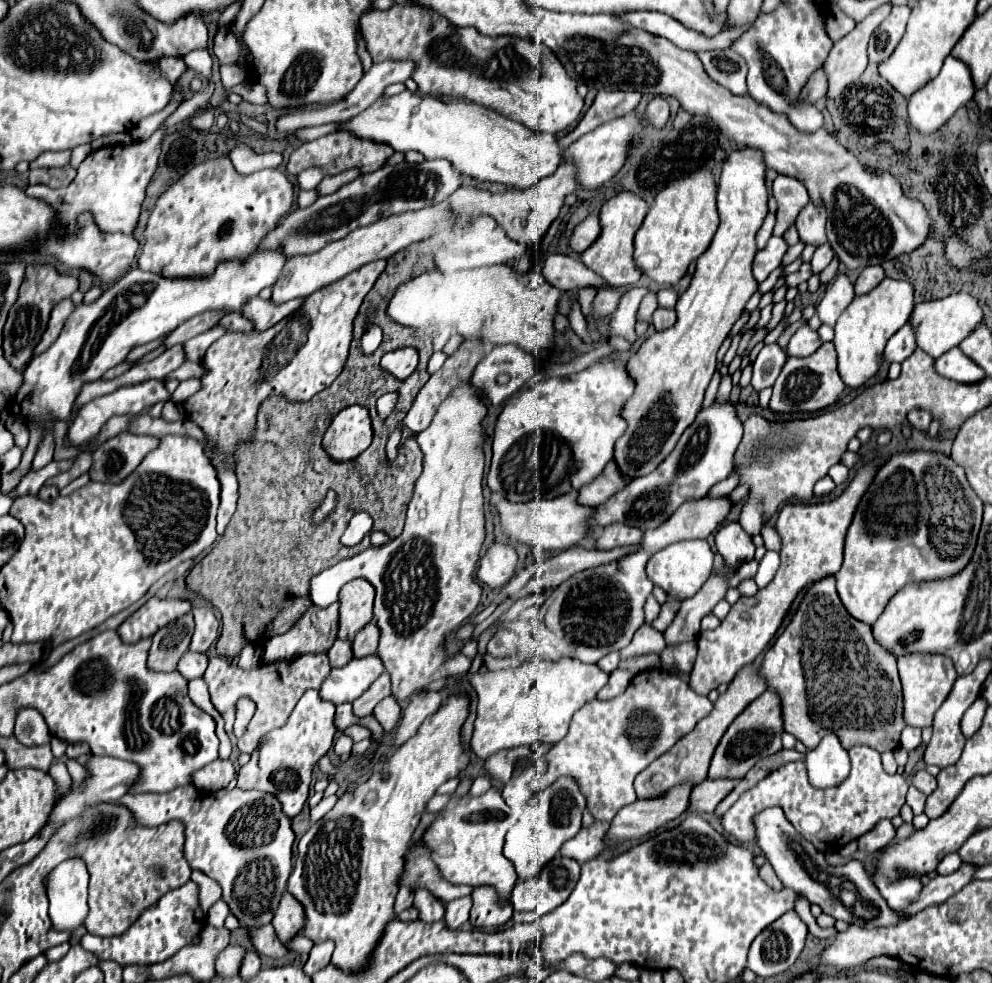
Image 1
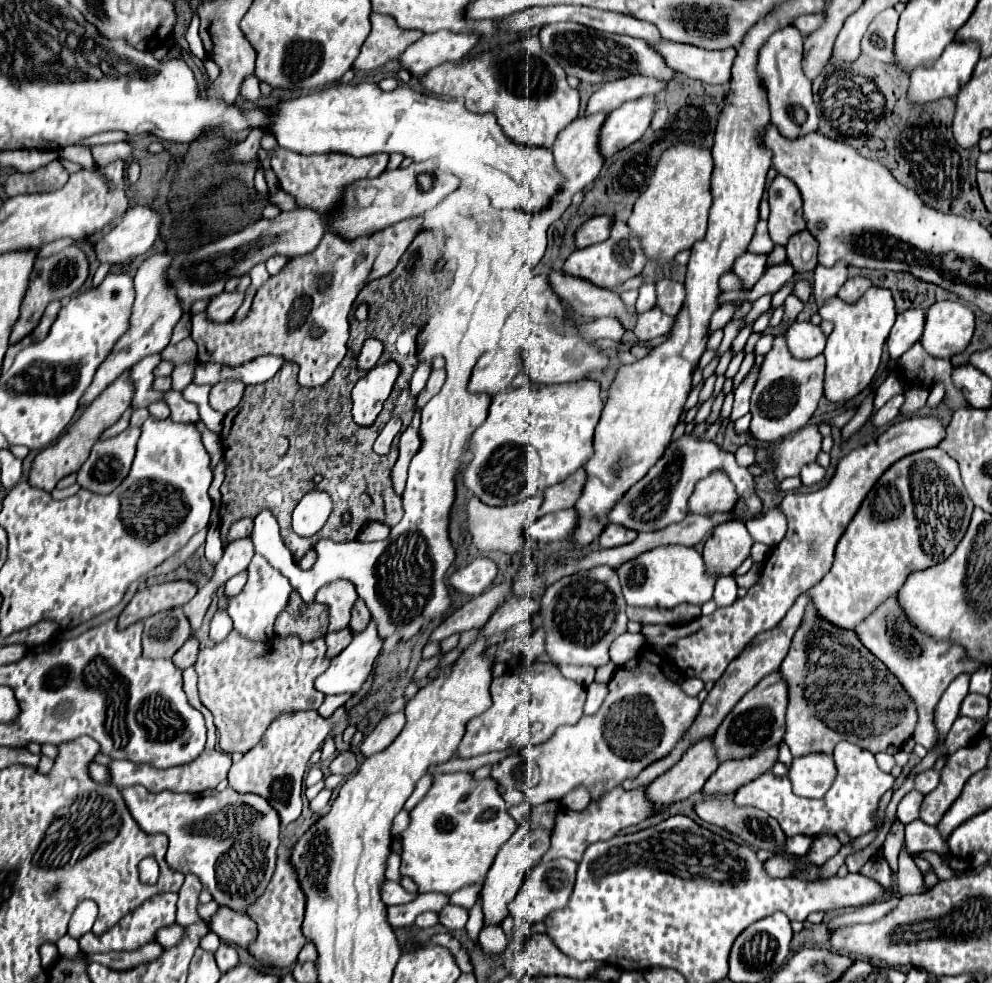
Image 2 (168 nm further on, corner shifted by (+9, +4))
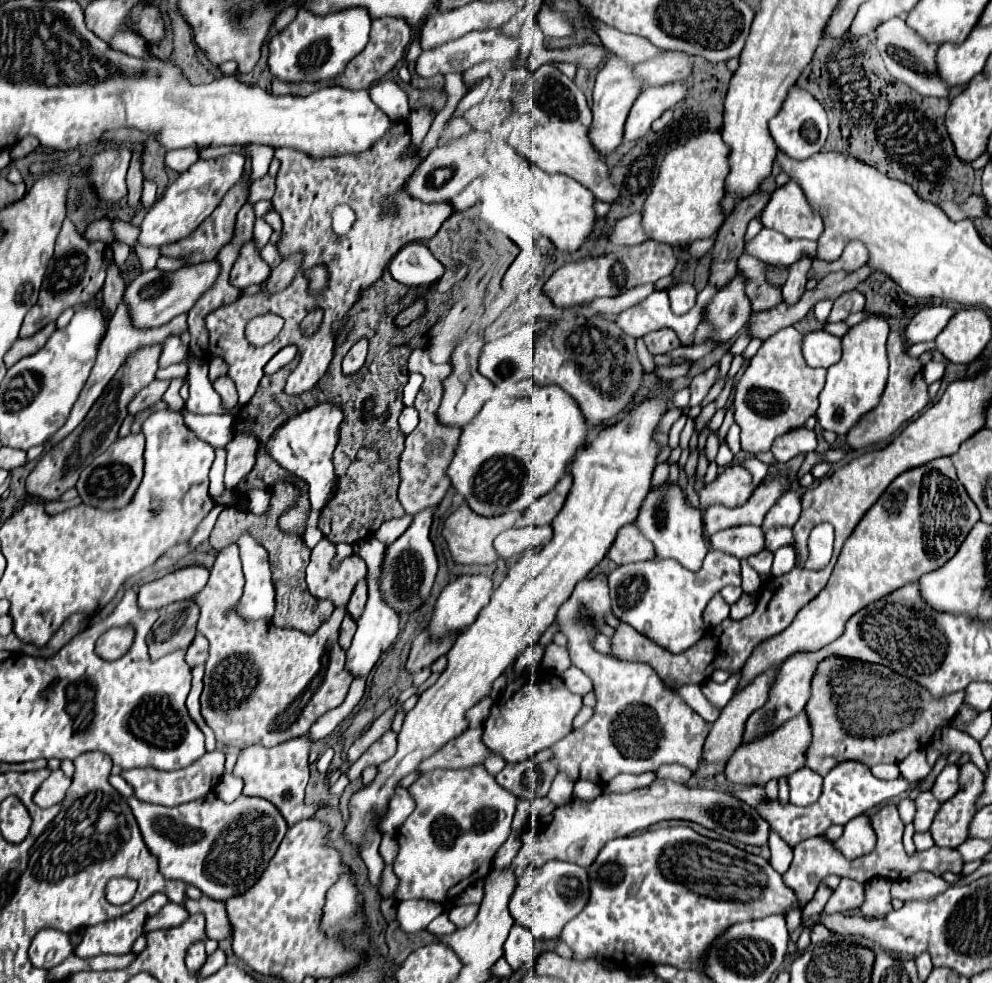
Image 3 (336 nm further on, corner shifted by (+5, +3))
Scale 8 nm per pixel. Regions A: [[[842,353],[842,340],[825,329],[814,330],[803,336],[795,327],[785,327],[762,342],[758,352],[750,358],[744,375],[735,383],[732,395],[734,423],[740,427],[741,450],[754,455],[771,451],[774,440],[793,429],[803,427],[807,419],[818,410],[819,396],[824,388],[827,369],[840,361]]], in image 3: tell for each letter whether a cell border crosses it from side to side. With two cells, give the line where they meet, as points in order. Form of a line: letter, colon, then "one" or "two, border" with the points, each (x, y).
A: two, border (803, 336), (803, 359), (812, 367), (826, 369)

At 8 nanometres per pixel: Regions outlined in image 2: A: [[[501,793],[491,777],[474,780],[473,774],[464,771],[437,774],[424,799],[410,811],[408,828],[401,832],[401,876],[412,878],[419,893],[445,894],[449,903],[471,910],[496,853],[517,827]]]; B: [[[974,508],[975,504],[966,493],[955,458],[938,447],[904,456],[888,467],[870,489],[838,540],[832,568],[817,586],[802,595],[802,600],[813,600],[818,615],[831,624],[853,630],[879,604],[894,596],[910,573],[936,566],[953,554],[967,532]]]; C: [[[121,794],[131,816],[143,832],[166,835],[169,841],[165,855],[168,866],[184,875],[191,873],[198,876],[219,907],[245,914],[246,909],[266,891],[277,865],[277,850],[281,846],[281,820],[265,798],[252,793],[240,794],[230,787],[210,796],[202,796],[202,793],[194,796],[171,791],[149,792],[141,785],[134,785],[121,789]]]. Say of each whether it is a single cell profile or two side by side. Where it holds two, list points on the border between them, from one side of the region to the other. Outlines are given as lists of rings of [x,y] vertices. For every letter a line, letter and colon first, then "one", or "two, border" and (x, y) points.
A: two, border (480, 885), (470, 884), (460, 887), (449, 897)
B: one
C: one

